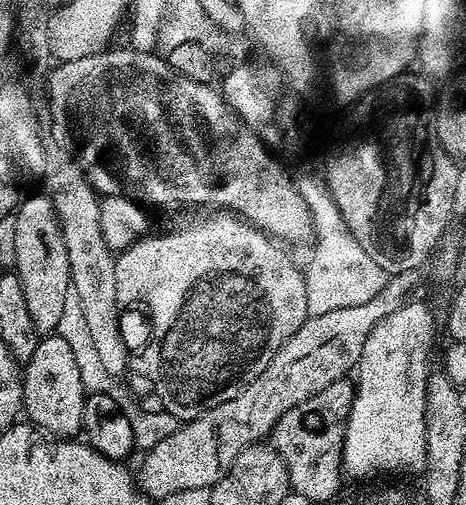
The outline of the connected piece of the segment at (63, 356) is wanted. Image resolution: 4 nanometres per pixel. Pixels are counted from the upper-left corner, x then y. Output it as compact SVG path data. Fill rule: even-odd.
M58 336L42 337L35 356L23 368L23 410L26 415L29 413L28 421L58 439L76 439L85 424L86 397L78 361L70 345Z

